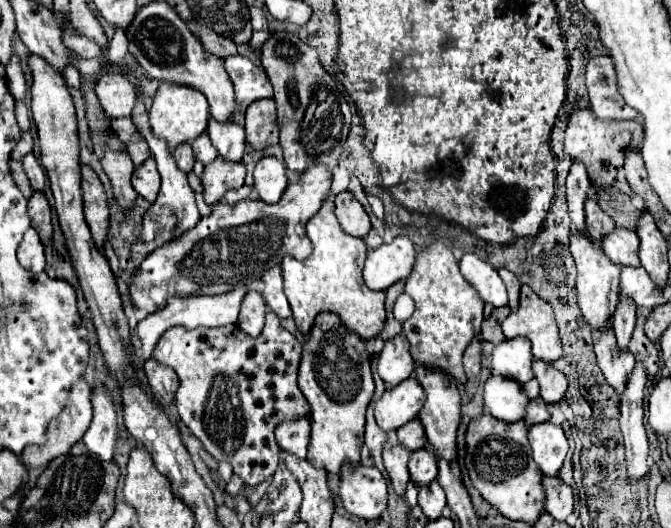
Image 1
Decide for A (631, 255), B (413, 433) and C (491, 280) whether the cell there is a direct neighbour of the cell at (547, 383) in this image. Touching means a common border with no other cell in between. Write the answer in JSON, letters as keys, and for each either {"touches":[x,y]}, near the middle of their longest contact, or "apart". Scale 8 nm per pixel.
{"A":"apart","B":"apart","C":"apart"}

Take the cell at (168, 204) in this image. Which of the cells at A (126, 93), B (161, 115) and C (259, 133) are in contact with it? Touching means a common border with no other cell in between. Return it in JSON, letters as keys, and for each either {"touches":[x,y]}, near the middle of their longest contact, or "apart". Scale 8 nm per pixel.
{"A":{"touches":[134,105]},"B":{"touches":[154,135]},"C":"apart"}

